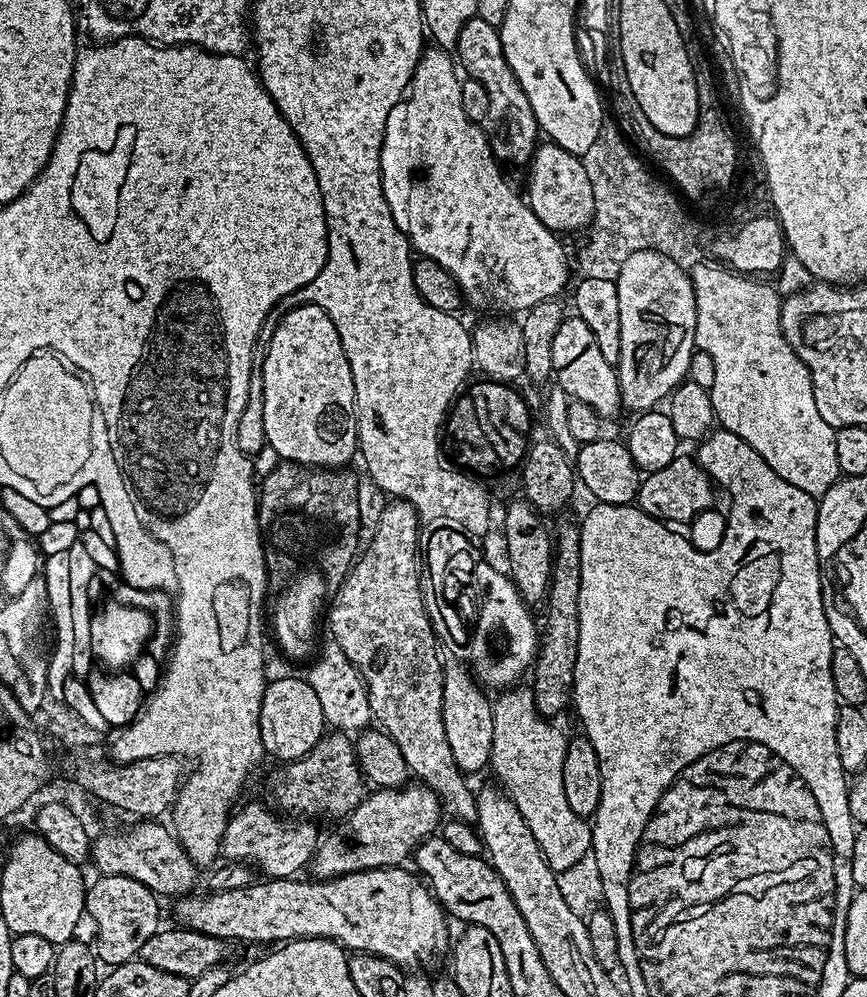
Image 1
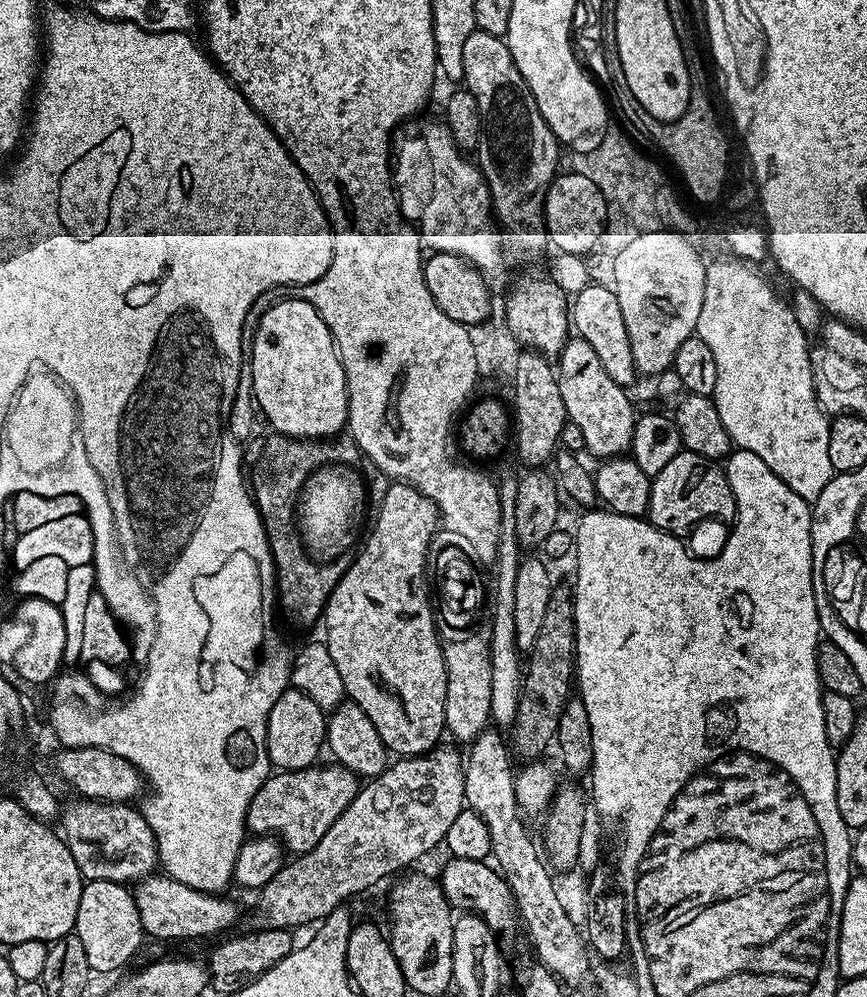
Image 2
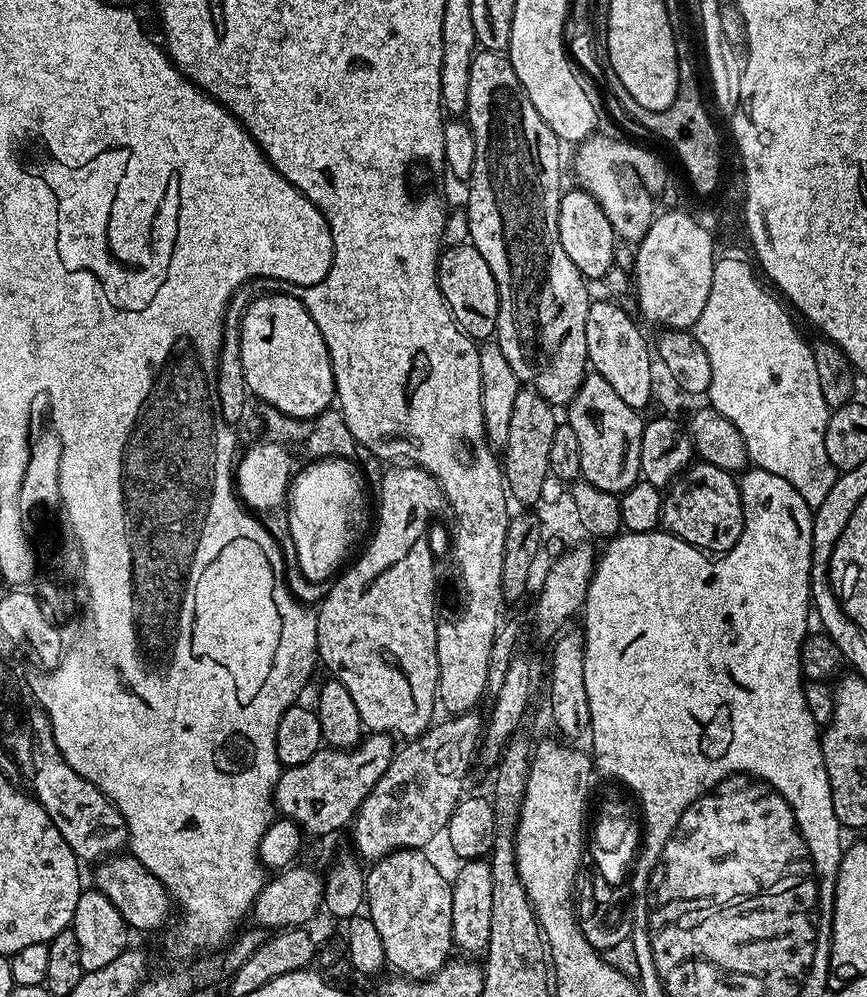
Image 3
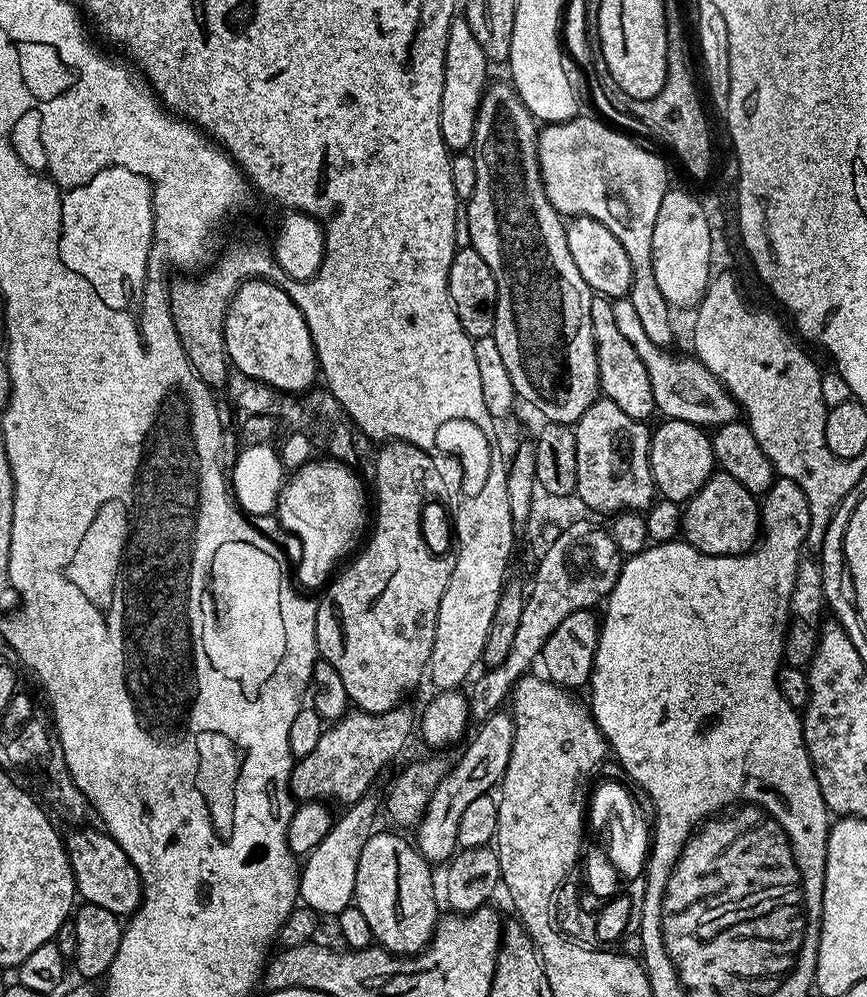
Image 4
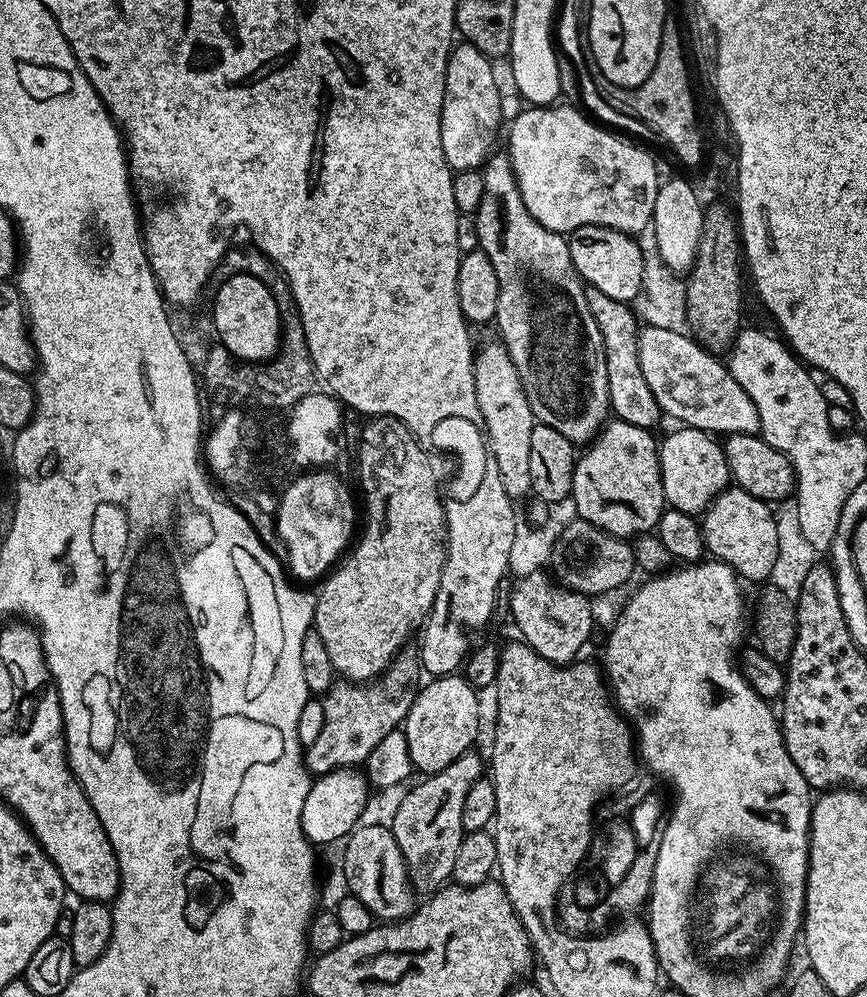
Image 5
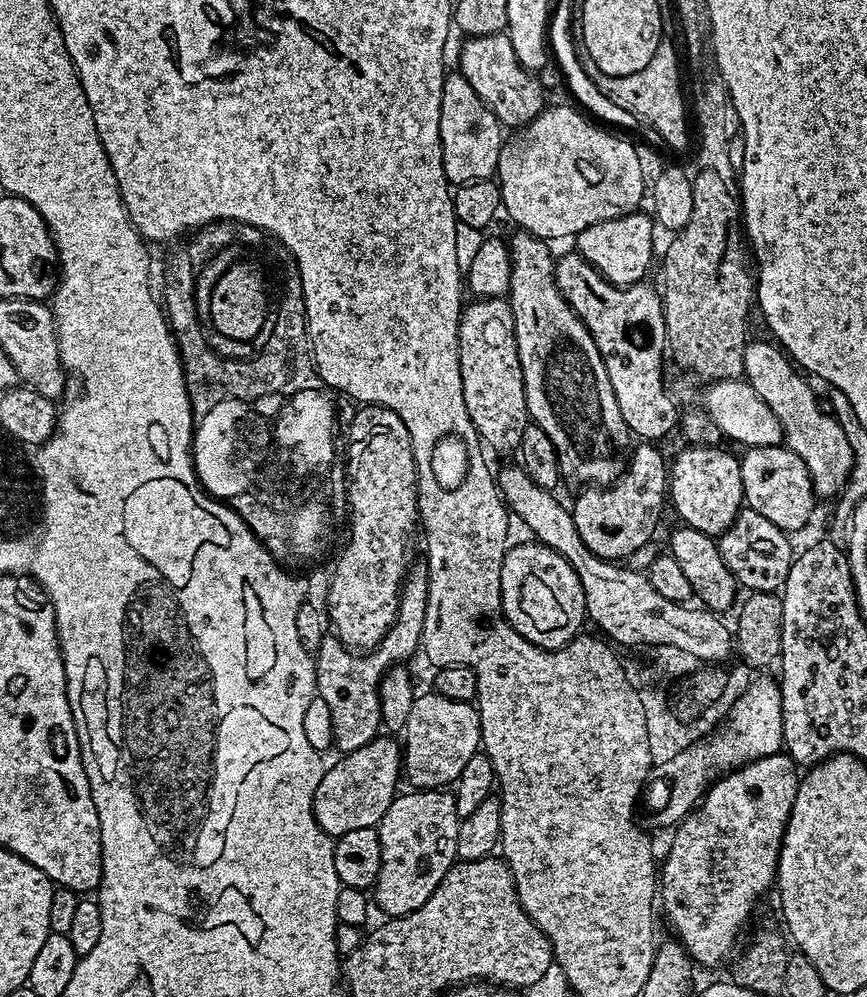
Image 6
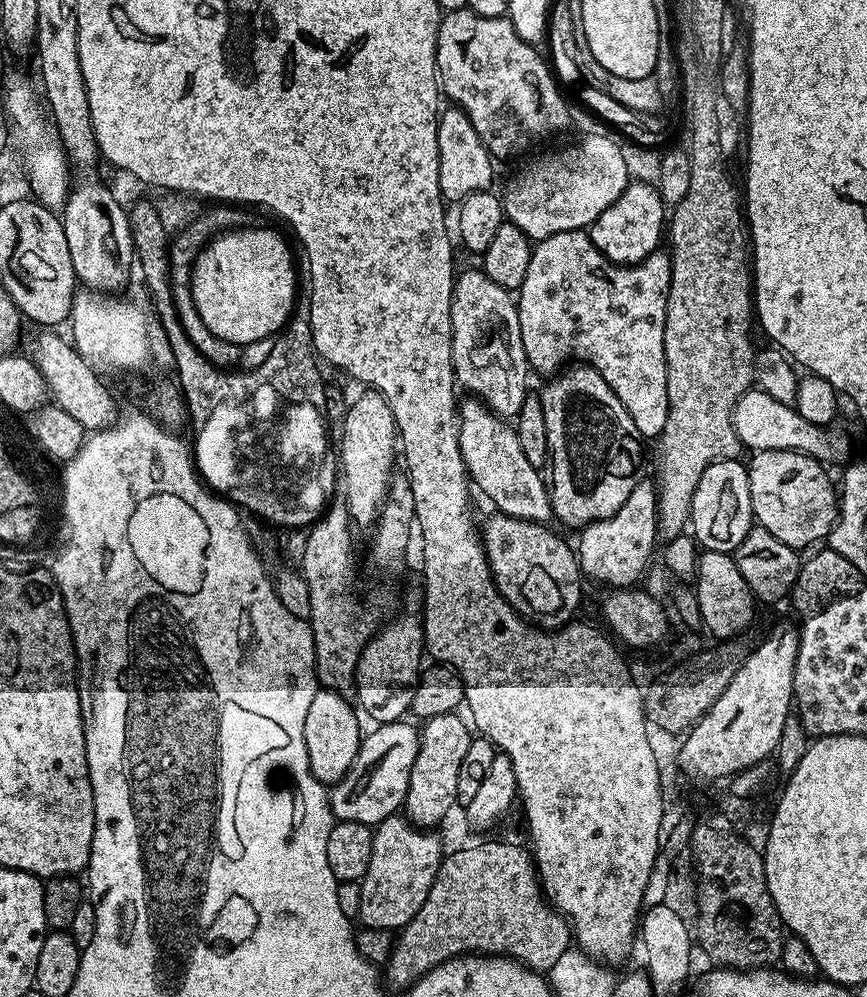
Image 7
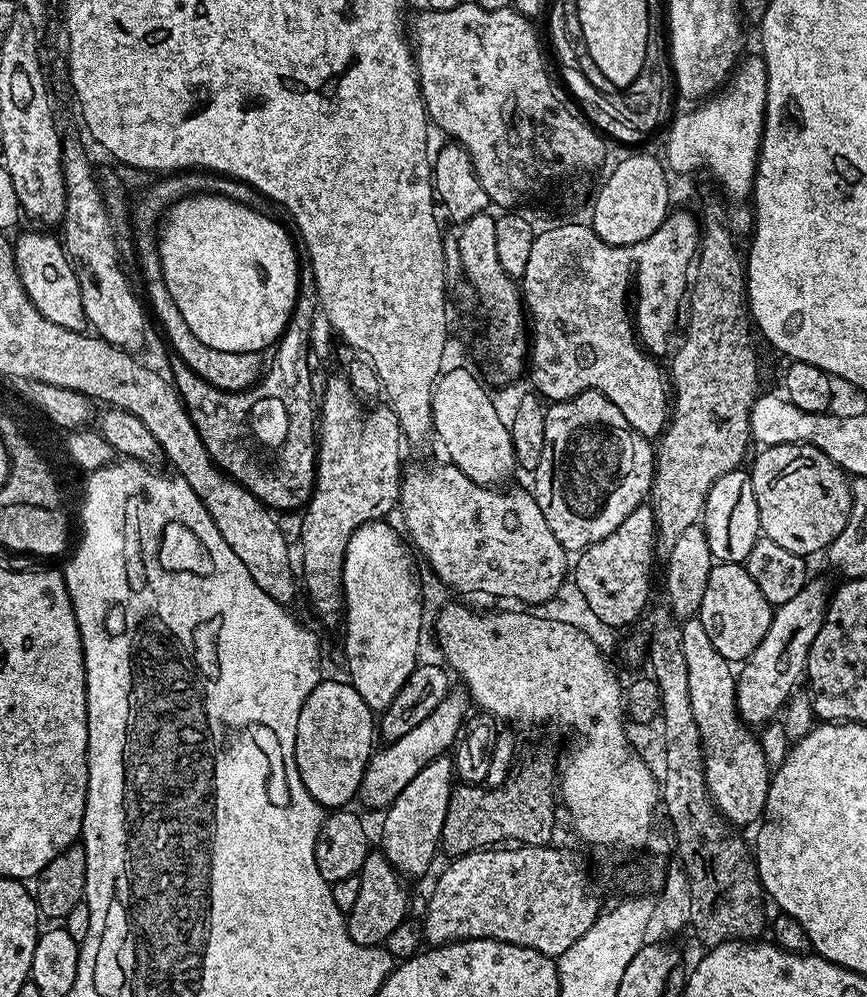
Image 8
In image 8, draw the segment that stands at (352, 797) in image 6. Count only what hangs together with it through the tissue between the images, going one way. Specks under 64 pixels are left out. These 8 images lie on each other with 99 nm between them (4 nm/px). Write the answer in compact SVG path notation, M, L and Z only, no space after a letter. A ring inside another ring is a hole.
M460 686L453 687L446 694L446 698L442 698L442 702L434 706L434 714L430 714L426 722L418 722L418 726L414 726L410 734L402 734L402 738L380 746L384 748L377 747L372 757L368 759L368 765L360 783L359 803L364 803L368 808L388 809L398 798L398 794L402 793L402 790L413 781L414 776L424 766L445 755L449 751L447 748L451 749L457 743L469 712L470 697L467 691Z

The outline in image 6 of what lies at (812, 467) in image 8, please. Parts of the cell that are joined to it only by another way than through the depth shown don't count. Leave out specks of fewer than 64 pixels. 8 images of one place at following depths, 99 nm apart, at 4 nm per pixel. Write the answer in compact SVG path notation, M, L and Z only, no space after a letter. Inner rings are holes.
M781 445L749 447L744 453L745 456L741 455L739 461L745 505L758 510L762 518L770 518L770 522L774 522L774 526L782 531L795 534L811 518L818 503L806 462L802 462L798 454Z

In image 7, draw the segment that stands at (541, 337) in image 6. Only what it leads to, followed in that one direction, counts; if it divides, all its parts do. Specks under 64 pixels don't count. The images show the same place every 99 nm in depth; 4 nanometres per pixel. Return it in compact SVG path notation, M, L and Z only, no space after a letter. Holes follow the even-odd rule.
M582 363L572 367L553 375L545 383L549 384L544 389L539 389L538 395L542 402L542 414L546 414L548 463L544 465L542 475L544 485L548 487L552 515L557 521L560 519L562 523L580 530L585 524L613 516L622 506L622 502L626 502L626 498L634 494L634 486L638 486L645 479L646 472L641 437L618 394L610 390L606 378L602 378L598 370Z

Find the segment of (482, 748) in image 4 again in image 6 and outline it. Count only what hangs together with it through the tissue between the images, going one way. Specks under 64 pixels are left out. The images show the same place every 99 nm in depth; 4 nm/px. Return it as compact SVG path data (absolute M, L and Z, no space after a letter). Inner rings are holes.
M439 788L401 791L390 802L386 814L382 814L378 825L381 842L381 866L374 885L374 904L381 908L385 917L405 916L417 912L434 894L438 882L457 863L456 847L458 846L458 826L462 817L457 814L452 792Z

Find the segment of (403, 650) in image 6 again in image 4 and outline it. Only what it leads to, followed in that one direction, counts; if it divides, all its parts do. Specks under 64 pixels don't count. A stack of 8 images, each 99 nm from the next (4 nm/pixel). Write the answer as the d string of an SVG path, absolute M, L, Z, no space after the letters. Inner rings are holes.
M397 706L385 712L361 712L348 710L338 720L331 721L325 727L324 733L318 738L314 750L310 754L299 757L292 765L292 794L297 801L307 802L318 800L321 802L333 802L337 800L340 806L354 803L358 798L369 795L372 783L376 780L376 774L404 747L408 739L414 734L414 720L412 724L412 712L405 706Z

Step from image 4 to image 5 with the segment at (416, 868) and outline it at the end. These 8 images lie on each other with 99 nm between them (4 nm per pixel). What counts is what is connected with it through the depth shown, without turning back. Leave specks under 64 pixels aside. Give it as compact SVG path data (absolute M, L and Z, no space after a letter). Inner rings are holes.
M361 823L345 839L342 847L342 874L347 886L345 889L357 897L372 912L375 919L395 922L411 915L416 904L416 896L391 827L385 823Z

